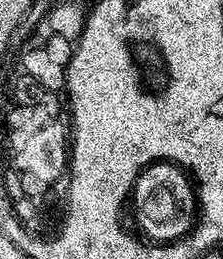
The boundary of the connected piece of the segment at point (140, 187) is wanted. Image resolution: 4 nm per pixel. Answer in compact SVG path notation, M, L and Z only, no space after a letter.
M171 162L148 163L132 187L131 205L138 226L150 241L165 243L183 237L197 218L197 192L187 172Z

